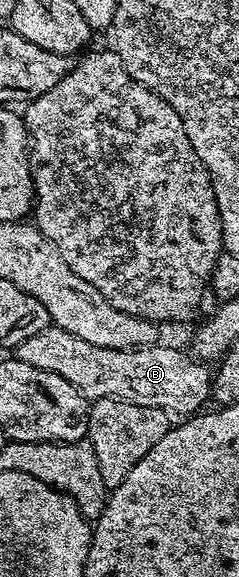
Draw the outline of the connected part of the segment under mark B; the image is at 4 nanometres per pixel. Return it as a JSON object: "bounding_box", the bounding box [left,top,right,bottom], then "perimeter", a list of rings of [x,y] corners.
{"bounding_box":[17,326,212,418],"perimeter":[[[49,326],[41,330],[41,334],[33,334],[33,338],[25,338],[25,342],[21,342],[18,346],[17,358],[21,362],[27,362],[29,366],[35,366],[37,370],[47,370],[65,378],[65,382],[72,384],[88,402],[124,400],[127,404],[162,408],[168,414],[174,414],[176,417],[179,415],[179,418],[187,418],[198,413],[204,407],[202,404],[211,400],[212,369],[206,363],[198,362],[190,355],[187,357],[185,353],[178,352],[175,348],[159,347],[109,350],[101,346],[92,346],[89,342],[81,342],[81,338],[73,334]]]}

